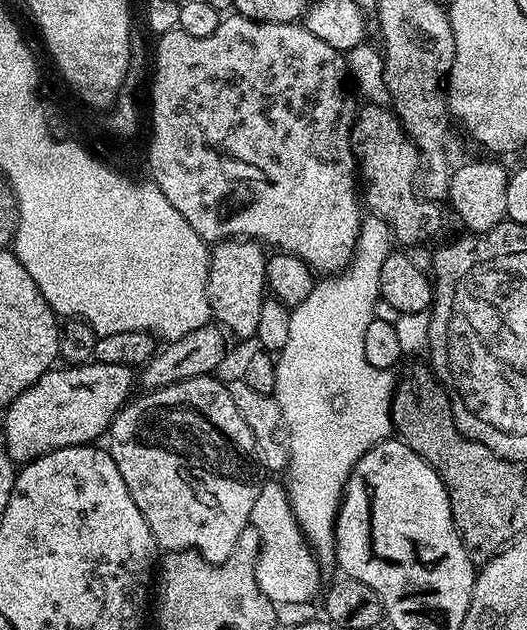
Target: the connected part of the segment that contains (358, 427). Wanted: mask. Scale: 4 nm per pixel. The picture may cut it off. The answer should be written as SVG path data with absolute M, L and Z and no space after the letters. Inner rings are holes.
M371 214L368 217L359 225L355 253L351 255L347 267L342 272L320 279L309 298L291 309L289 342L285 342L283 349L277 353L275 362L277 386L273 395L287 423L287 445L291 451L291 460L285 469L286 492L295 520L323 566L333 560L335 522L339 515L339 502L343 499L343 485L359 459L393 432L391 396L395 393L396 377L386 368L369 366L365 360L365 329L375 319L381 266L385 266L385 258L389 258L393 251L393 233L380 216Z

